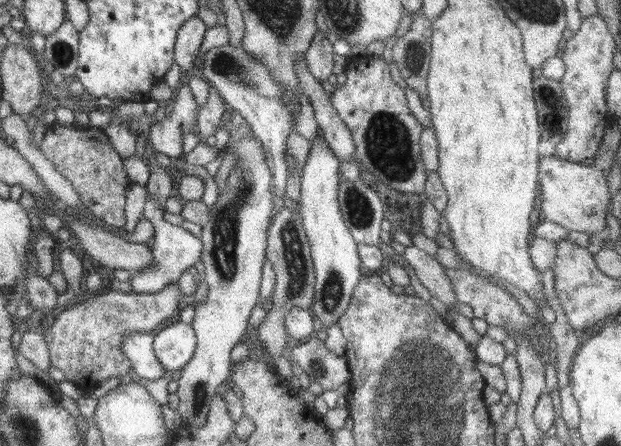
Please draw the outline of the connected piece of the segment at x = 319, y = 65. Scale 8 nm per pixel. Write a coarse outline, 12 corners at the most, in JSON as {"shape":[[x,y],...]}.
{"shape":[[317,30],[305,61],[317,81],[334,67],[332,41]]}

